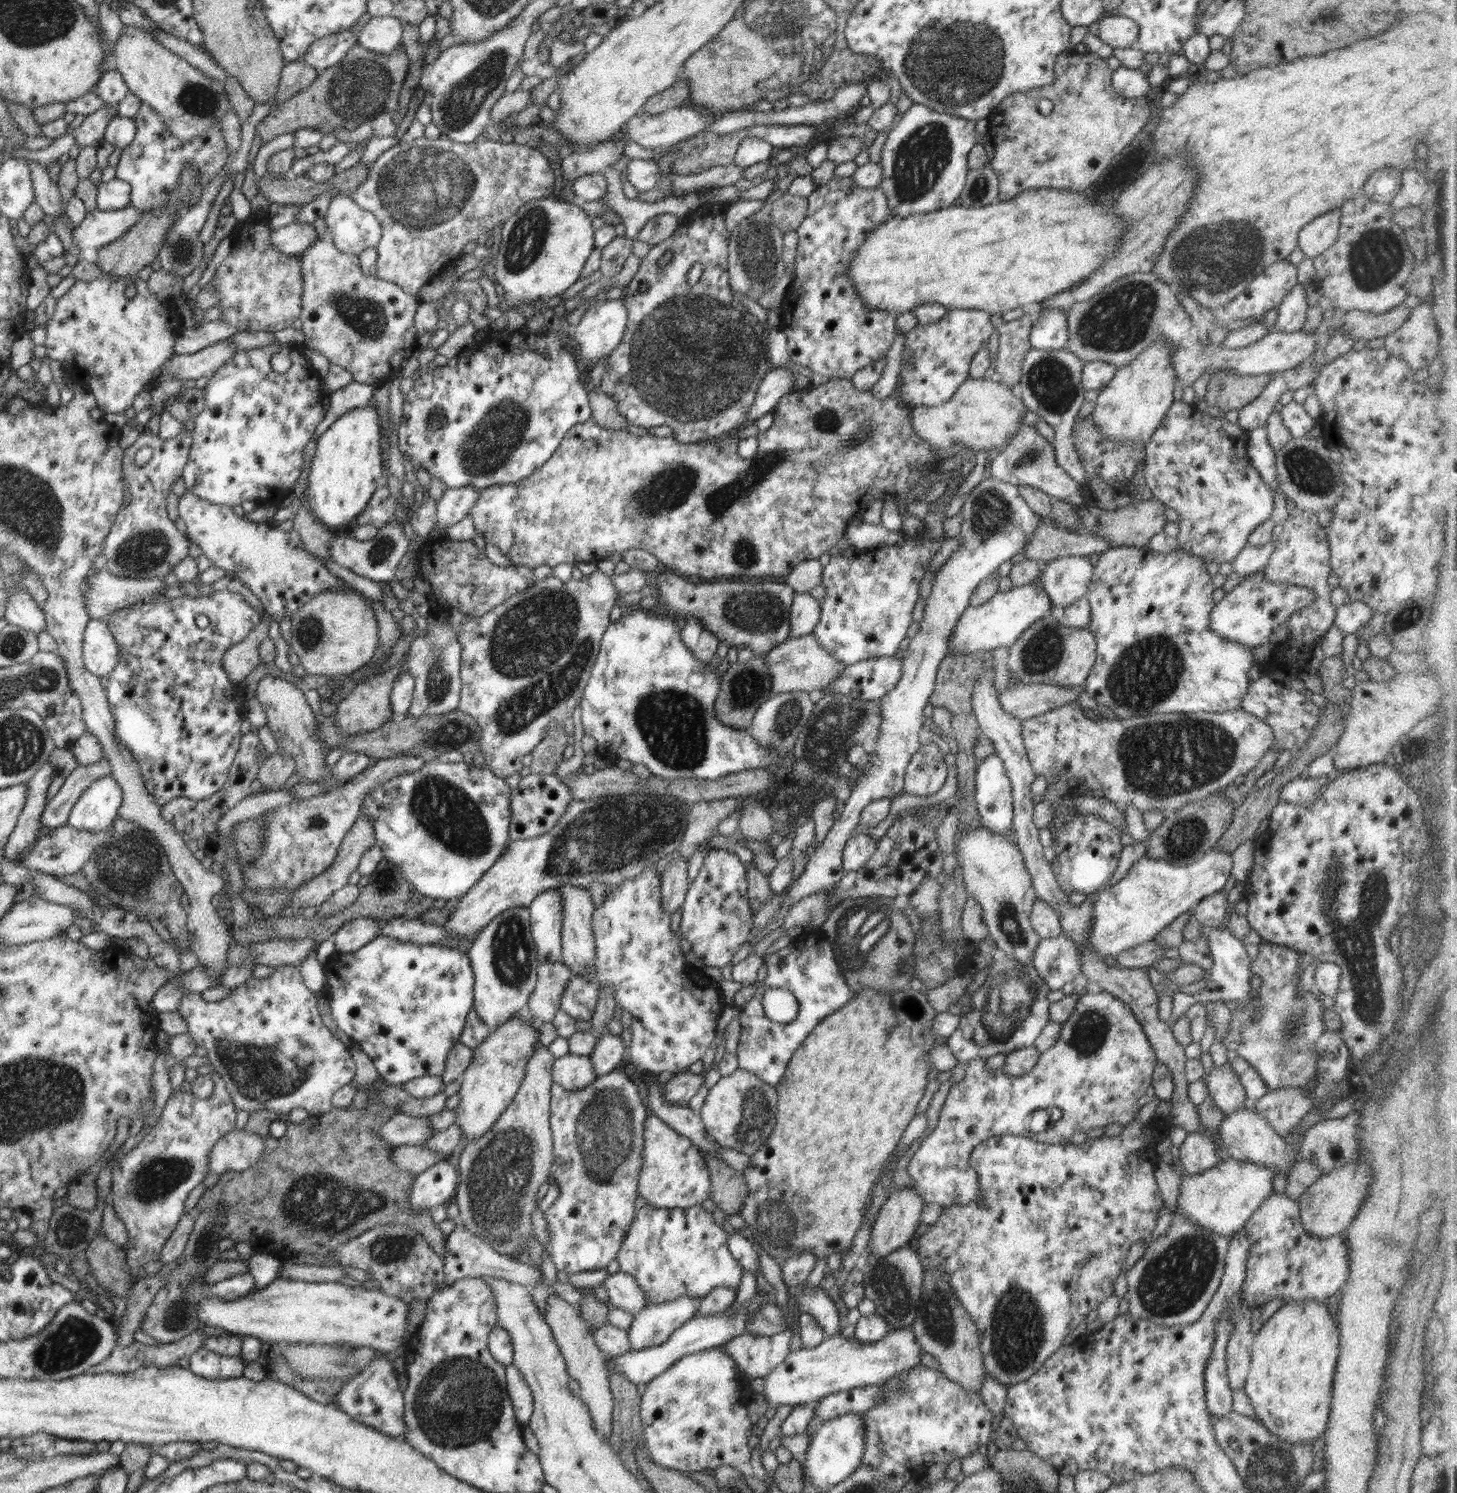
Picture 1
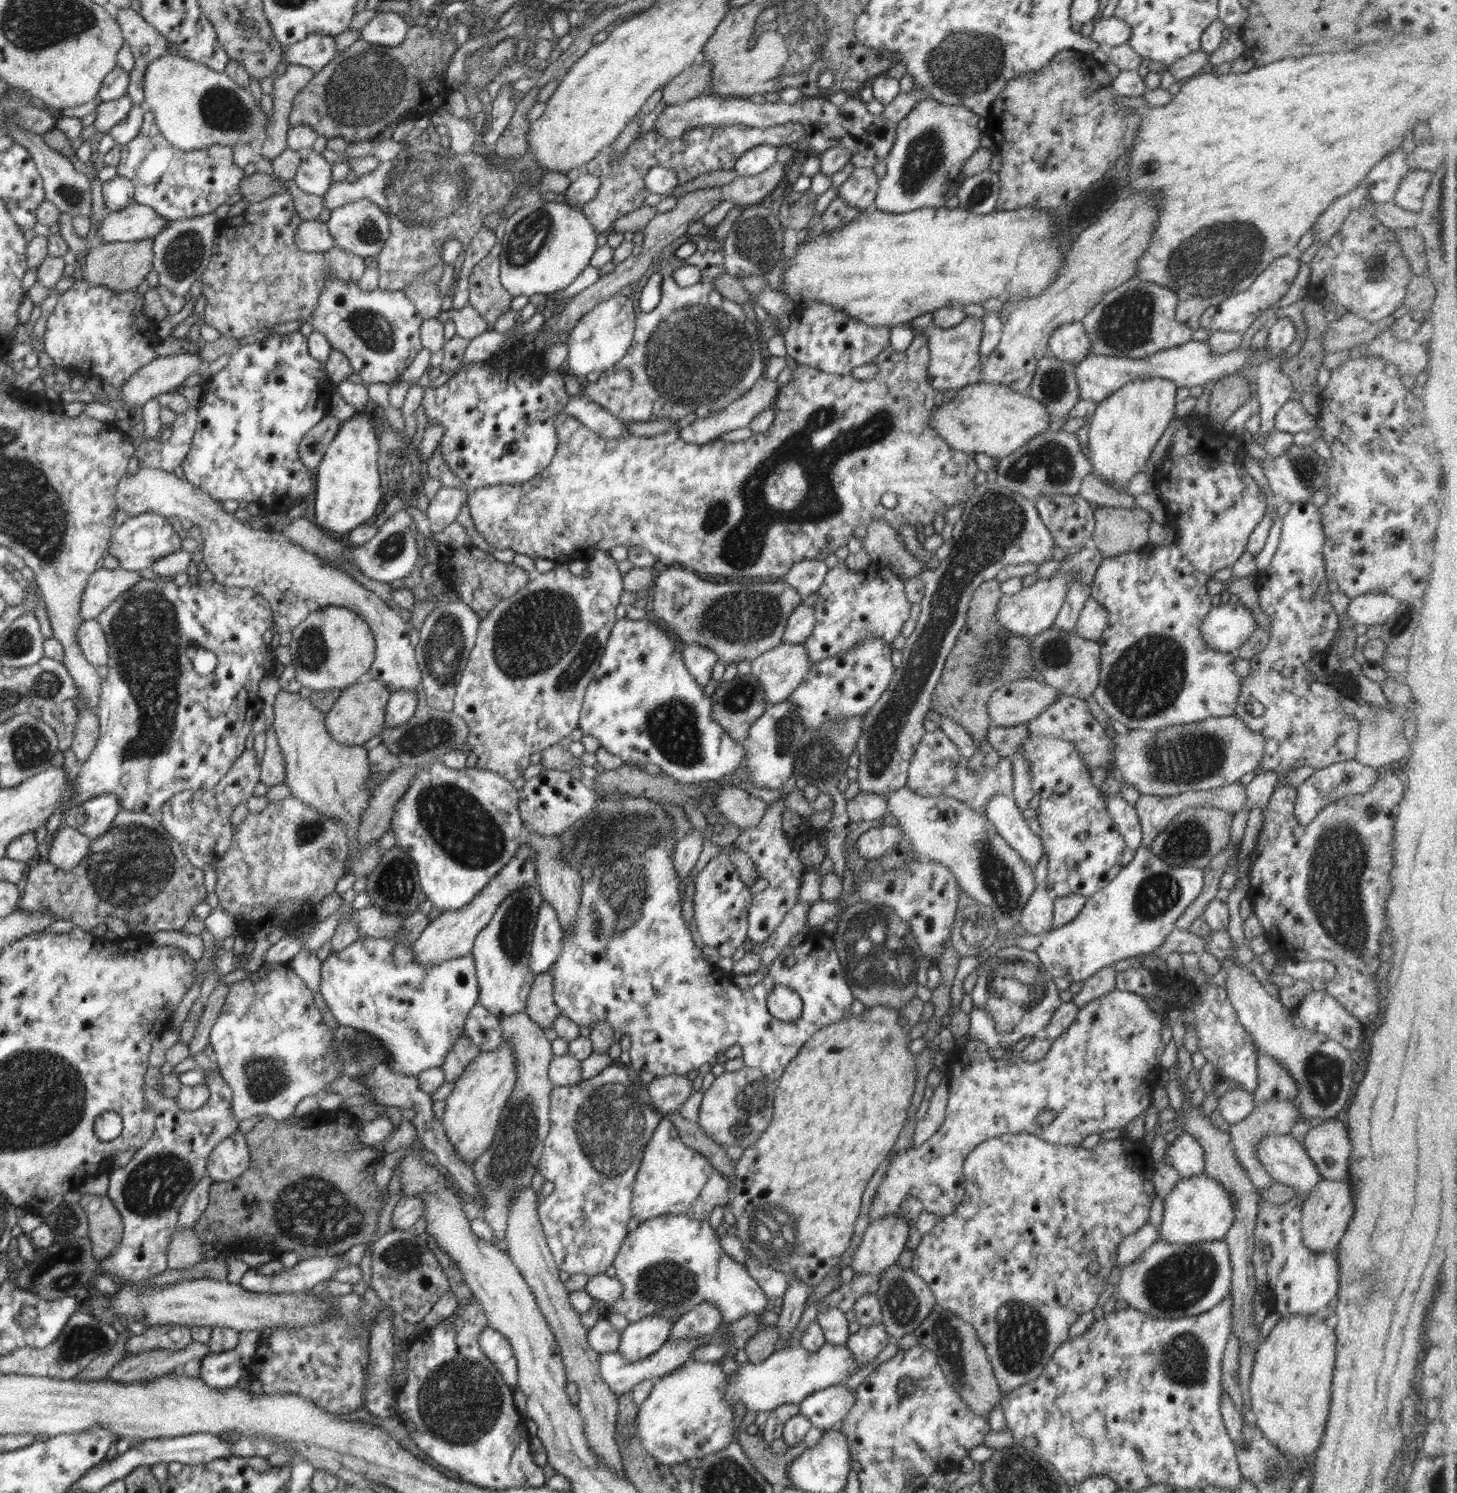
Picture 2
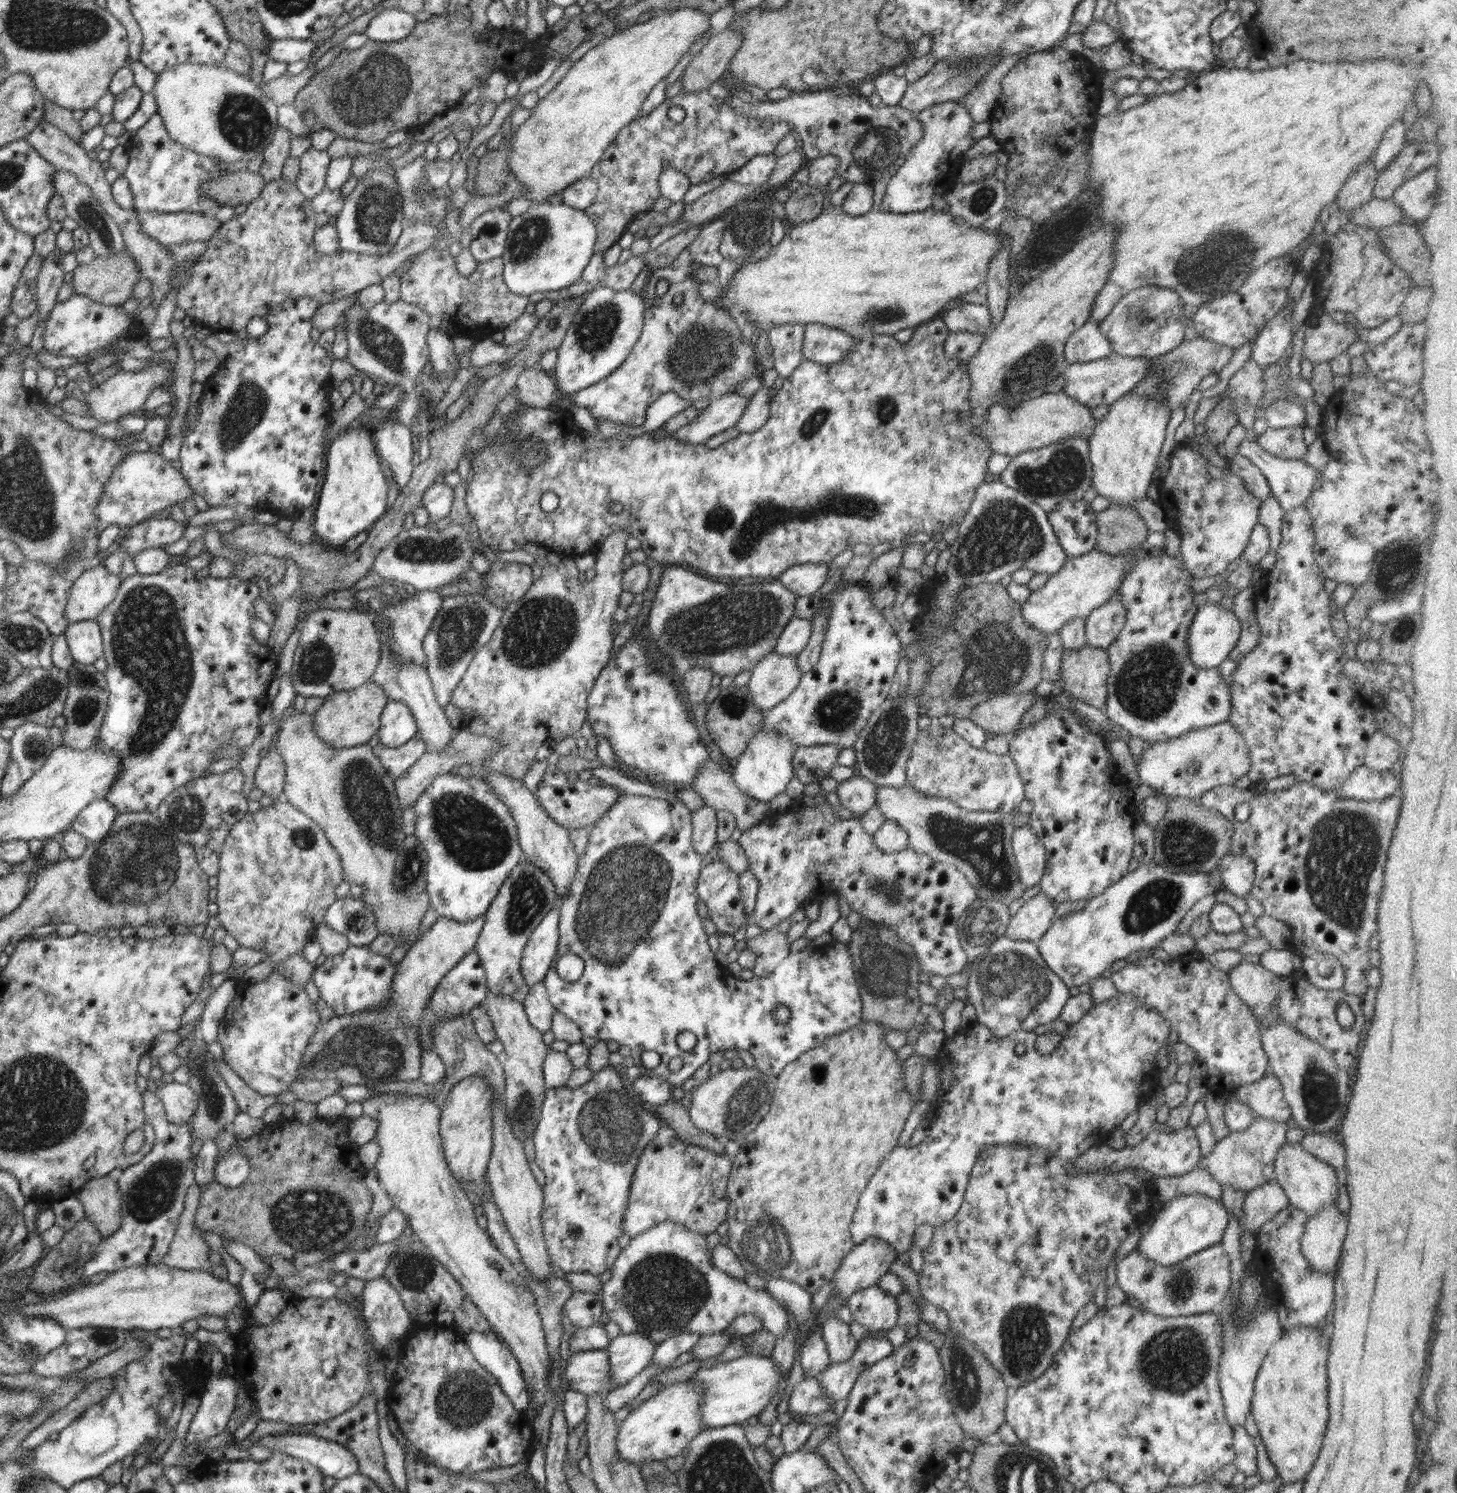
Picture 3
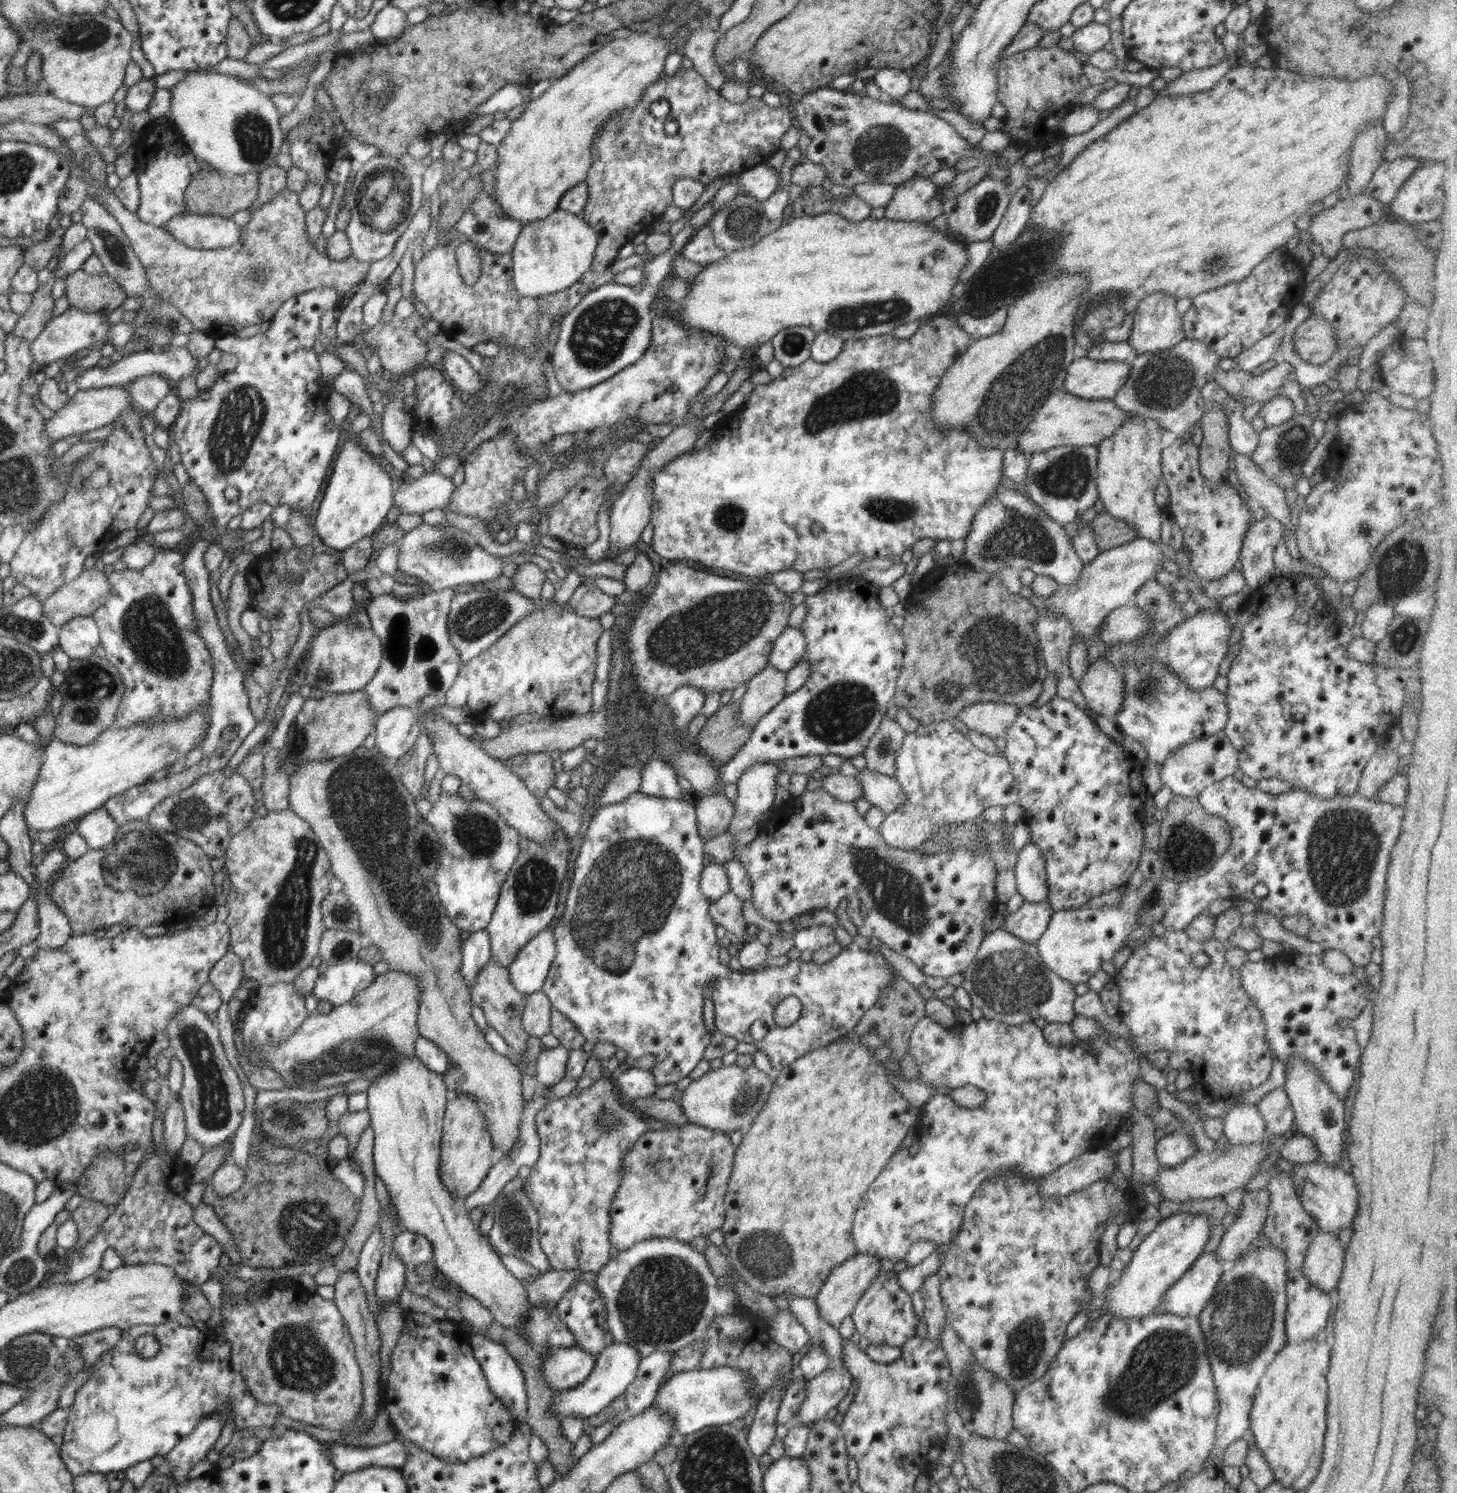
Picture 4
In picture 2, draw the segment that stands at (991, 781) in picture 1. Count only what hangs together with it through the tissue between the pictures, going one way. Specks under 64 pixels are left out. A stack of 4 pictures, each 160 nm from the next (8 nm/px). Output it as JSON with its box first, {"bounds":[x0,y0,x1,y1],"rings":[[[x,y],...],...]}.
{"bounds":[982,794,1043,870],"rings":[[[995,794],[987,802],[982,814],[1034,870],[1043,854],[1043,842],[1028,827],[1015,800],[1008,795]]]}

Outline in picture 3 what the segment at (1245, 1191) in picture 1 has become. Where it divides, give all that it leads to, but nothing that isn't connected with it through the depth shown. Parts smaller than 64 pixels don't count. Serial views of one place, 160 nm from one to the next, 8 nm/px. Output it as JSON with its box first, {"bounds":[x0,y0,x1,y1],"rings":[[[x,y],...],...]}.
{"bounds":[1137,1194,1229,1268],"rings":[[[1199,1194],[1175,1196],[1164,1202],[1158,1215],[1151,1216],[1148,1232],[1142,1235],[1137,1248],[1149,1261],[1168,1268],[1191,1254],[1220,1243],[1229,1217],[1219,1200]]]}

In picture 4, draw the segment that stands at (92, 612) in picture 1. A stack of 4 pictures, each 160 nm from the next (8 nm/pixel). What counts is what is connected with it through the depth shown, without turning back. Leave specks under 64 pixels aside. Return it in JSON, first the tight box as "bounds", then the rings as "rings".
{"bounds":[43,566,109,627],"rings":[[[100,566],[91,570],[83,570],[80,577],[76,580],[63,584],[53,596],[48,597],[43,603],[43,617],[50,620],[52,624],[60,627],[71,618],[78,616],[92,617],[92,612],[96,608],[102,607],[106,597],[108,597],[109,583],[107,577],[103,574]]]}

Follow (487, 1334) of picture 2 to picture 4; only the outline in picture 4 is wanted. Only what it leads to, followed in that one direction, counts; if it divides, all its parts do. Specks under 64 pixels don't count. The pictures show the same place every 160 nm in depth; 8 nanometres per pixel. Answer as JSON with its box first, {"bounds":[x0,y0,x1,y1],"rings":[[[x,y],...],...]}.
{"bounds":[468,1332,527,1420],"rings":[[[474,1332],[468,1335],[491,1391],[509,1408],[512,1420],[524,1420],[527,1409],[525,1378],[518,1363],[499,1342]]]}

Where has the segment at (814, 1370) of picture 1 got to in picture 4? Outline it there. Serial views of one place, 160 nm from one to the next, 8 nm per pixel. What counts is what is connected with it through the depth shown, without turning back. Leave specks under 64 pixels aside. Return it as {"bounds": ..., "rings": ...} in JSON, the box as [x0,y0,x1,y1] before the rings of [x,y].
{"bounds":[654,1367,753,1436],"rings":[[[718,1367],[676,1373],[657,1392],[654,1407],[670,1413],[677,1432],[686,1436],[704,1427],[730,1425],[750,1412],[753,1404],[749,1376],[734,1367]]]}

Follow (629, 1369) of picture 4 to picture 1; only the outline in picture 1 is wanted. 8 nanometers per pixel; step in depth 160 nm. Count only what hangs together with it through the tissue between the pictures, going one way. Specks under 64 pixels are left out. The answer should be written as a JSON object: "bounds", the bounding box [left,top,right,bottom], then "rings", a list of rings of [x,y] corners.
{"bounds":[627,1297,697,1350],"rings":[[[680,1297],[657,1305],[646,1305],[633,1315],[627,1330],[634,1350],[647,1349],[666,1342],[668,1337],[697,1314],[693,1298]]]}

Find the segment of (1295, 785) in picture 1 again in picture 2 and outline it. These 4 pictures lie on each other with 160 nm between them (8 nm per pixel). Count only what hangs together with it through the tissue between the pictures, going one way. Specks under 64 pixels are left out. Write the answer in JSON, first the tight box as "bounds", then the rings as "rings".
{"bounds":[1295,759,1377,824],"rings":[[[1354,759],[1336,763],[1326,768],[1315,770],[1300,786],[1297,786],[1295,811],[1300,824],[1308,824],[1331,802],[1337,801],[1346,795],[1360,794],[1371,789],[1377,781],[1377,769],[1366,766]]]}

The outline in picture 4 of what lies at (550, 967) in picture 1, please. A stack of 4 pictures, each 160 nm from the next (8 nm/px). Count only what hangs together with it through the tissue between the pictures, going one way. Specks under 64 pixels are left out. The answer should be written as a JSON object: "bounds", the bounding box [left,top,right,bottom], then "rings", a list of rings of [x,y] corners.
{"bounds":[522,990,553,1039],"rings":[[[540,990],[525,995],[525,1008],[522,1012],[522,1030],[528,1038],[542,1039],[551,1032],[551,1011],[553,1006],[548,997]]]}

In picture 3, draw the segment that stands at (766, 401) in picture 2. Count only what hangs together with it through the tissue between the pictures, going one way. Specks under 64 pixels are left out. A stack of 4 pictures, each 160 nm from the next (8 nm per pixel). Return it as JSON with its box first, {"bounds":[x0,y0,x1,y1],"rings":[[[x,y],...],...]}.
{"bounds":[670,392,749,444],"rings":[[[735,392],[722,394],[720,398],[713,399],[692,422],[670,435],[688,444],[704,444],[715,434],[736,426],[749,399]]]}

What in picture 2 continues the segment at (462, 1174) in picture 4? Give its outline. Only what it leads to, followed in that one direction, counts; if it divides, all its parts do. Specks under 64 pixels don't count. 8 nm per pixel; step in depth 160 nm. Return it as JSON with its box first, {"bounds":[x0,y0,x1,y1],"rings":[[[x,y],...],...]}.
{"bounds":[441,1041,516,1164],"rings":[[[504,1041],[496,1050],[482,1051],[454,1082],[454,1090],[446,1099],[441,1122],[449,1144],[464,1164],[474,1164],[492,1146],[500,1115],[516,1083],[516,1058],[510,1044]]]}

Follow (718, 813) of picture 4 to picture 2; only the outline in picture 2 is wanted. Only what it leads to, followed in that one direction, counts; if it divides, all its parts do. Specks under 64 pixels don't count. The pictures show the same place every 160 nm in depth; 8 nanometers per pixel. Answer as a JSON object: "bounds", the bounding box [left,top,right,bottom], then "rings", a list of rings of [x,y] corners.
{"bounds":[673,828,704,880],"rings":[[[692,828],[682,840],[676,841],[673,863],[679,880],[684,880],[696,866],[696,862],[700,858],[702,844],[704,844],[703,832],[695,828]]]}

